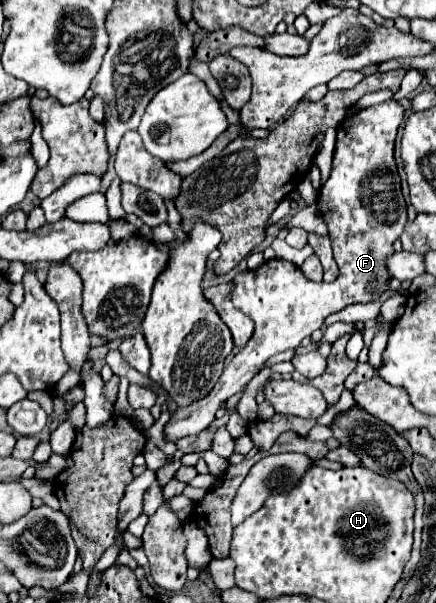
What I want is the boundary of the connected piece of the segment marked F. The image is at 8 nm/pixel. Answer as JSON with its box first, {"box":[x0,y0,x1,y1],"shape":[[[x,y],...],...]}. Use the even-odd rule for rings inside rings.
{"box":[166,100,406,440],"shape":[[[388,100],[348,116],[338,126],[332,174],[318,196],[318,208],[328,224],[334,258],[340,276],[334,282],[313,282],[299,267],[286,260],[264,262],[258,270],[240,272],[234,278],[232,302],[256,322],[254,336],[226,366],[212,392],[192,406],[178,408],[166,426],[168,440],[200,434],[216,416],[222,402],[242,392],[254,374],[262,370],[266,360],[278,352],[294,350],[300,342],[318,330],[324,320],[350,304],[366,304],[388,290],[390,274],[386,268],[388,254],[394,254],[394,242],[406,224],[406,202],[394,164],[394,140],[404,110],[396,100]]]}

